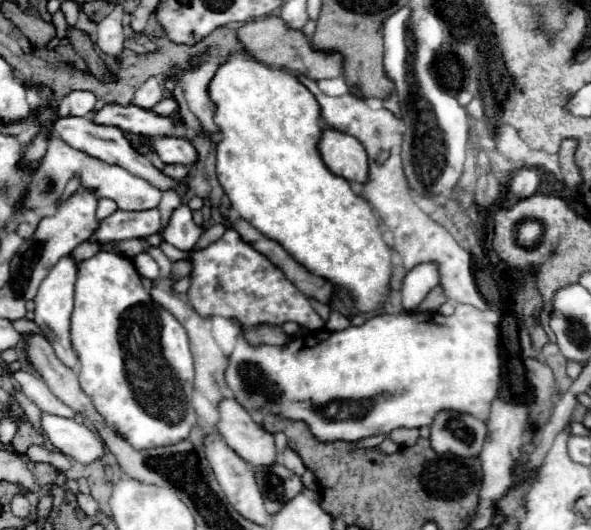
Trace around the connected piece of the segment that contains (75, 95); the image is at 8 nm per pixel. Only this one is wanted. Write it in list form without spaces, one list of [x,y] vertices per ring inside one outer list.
[[[71,91],[57,107],[59,117],[87,117],[95,109],[95,95],[89,91]]]

